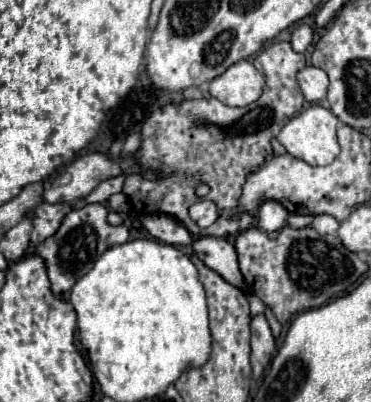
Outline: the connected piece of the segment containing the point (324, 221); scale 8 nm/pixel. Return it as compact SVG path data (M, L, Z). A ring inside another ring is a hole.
M314 215L314 221L312 221L312 227L320 233L320 235L326 235L326 233L336 233L340 223L332 217L332 215Z

